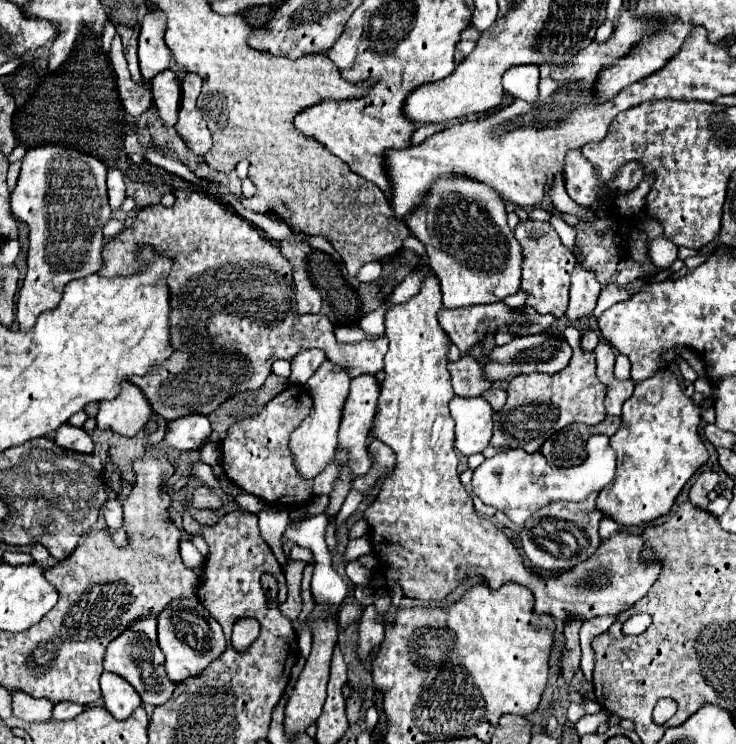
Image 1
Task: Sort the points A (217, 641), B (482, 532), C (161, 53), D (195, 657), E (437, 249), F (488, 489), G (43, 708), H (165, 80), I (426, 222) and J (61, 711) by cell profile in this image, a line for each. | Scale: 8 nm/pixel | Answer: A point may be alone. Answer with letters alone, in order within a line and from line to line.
A D
B
C
E I
F
G
H
J

